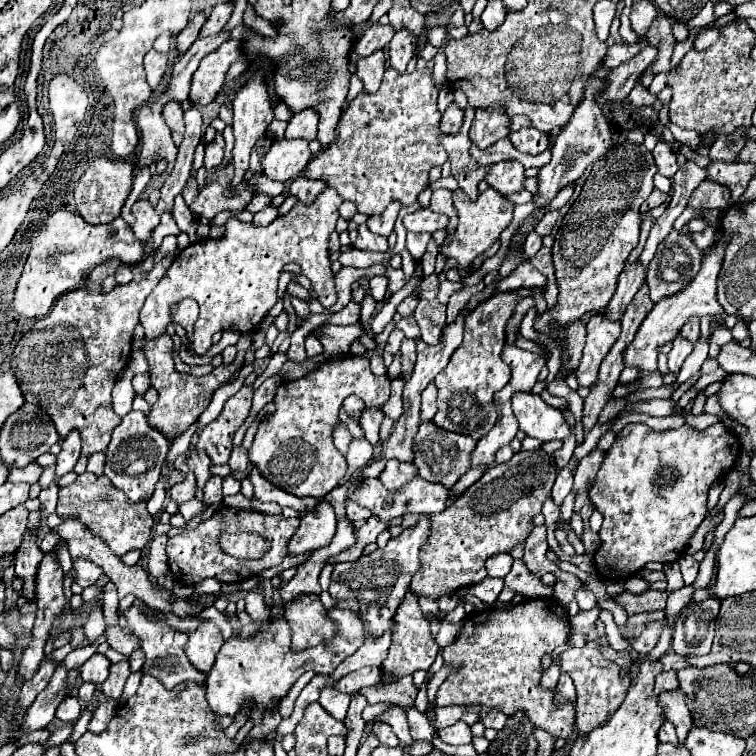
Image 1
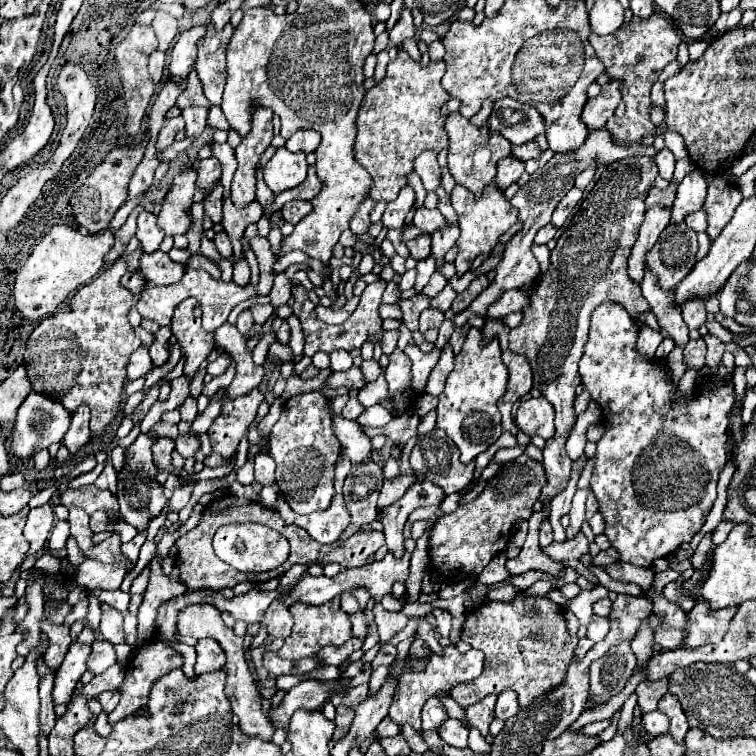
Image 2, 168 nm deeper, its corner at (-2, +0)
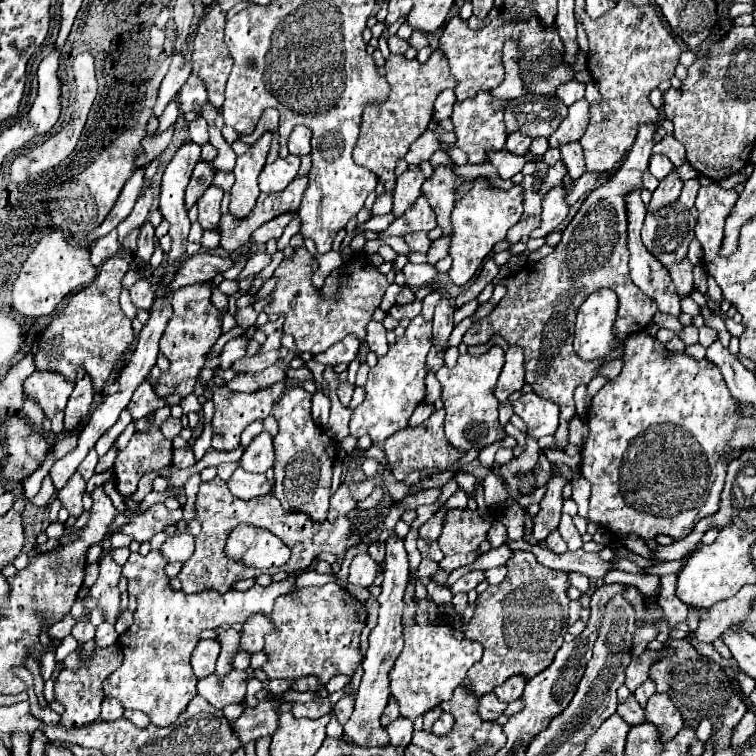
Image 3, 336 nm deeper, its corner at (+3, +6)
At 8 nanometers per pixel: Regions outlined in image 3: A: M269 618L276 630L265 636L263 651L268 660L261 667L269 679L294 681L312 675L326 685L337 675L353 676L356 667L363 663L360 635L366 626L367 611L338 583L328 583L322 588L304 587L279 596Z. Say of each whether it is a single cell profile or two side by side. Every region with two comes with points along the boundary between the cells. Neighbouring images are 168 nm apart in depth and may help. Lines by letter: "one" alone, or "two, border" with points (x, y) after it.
A: one

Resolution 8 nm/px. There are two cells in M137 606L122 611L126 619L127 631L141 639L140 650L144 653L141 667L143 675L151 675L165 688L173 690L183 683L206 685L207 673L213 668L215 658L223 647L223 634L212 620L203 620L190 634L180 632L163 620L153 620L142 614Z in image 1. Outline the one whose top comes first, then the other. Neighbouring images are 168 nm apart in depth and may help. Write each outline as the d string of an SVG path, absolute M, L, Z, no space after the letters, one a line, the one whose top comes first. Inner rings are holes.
M132 605L127 610L122 611L122 616L126 619L127 631L141 639L140 650L144 653L144 663L141 667L143 675L153 676L170 690L183 683L206 685L207 673L197 670L185 654L184 644L188 640L188 634L176 630L163 620L150 619L139 610L137 606Z
M203 620L196 630L188 634L188 640L184 644L187 658L197 670L208 673L213 668L215 658L223 647L225 640L223 634L212 620Z

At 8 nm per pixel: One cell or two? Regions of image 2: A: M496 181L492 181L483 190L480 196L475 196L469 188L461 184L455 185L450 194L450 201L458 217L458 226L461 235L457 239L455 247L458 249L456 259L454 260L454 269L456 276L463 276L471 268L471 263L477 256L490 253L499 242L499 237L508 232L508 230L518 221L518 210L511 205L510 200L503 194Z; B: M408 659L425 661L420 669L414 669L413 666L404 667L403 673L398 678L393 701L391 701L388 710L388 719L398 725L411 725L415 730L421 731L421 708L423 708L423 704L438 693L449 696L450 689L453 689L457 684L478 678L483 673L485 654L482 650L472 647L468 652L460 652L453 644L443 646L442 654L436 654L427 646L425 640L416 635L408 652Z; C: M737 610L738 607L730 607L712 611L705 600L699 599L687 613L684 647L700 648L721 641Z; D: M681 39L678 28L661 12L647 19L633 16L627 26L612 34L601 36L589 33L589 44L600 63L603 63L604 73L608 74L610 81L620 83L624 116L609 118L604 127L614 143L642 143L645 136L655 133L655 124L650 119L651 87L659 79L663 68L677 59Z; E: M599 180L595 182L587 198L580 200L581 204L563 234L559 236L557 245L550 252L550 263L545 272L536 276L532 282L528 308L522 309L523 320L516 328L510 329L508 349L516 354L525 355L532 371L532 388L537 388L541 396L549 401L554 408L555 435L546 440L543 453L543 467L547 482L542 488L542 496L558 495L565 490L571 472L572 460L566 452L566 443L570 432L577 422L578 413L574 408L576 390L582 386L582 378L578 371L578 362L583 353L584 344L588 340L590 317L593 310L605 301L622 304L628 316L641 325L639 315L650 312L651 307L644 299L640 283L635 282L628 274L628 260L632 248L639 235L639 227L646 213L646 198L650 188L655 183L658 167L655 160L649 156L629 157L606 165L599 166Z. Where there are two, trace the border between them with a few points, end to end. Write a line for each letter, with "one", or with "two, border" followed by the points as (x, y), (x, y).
A: one
B: one
C: one
D: one
E: one

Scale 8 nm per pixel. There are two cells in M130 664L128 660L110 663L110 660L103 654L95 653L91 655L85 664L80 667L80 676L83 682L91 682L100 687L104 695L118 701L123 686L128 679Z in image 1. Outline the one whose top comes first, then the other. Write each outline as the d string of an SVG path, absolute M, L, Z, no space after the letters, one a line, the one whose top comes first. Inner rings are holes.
M103 654L91 655L85 664L80 667L80 676L83 682L91 682L98 688L103 685L109 675L110 660Z
M121 660L113 664L110 663L109 675L107 675L103 685L100 686L104 695L118 701L123 692L123 686L125 686L125 682L131 672L128 660Z

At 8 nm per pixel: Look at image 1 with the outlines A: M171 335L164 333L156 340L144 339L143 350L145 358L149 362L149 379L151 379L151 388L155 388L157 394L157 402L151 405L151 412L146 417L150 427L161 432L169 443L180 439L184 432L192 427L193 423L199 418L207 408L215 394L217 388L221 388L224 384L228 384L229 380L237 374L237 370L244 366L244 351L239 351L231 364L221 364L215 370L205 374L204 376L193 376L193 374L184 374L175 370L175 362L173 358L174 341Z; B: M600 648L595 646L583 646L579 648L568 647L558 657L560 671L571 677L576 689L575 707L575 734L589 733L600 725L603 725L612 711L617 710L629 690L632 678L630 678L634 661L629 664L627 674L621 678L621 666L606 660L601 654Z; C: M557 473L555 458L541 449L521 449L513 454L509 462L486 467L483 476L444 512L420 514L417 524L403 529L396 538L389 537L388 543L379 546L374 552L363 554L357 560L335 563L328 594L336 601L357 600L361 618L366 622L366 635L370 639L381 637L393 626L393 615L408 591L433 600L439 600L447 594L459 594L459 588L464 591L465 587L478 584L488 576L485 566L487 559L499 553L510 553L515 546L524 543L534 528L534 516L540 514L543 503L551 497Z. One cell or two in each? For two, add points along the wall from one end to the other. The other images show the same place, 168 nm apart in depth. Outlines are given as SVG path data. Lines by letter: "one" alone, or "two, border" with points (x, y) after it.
A: one
B: one
C: two, border (431, 515), (430, 532), (420, 549), (420, 567), (410, 579), (410, 590)

